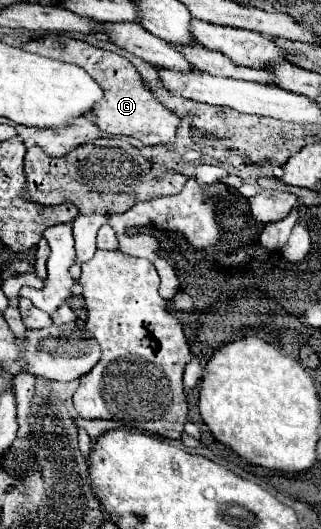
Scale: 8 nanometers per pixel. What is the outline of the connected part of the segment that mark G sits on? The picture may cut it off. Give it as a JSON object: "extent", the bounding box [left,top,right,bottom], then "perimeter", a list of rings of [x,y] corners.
{"extent":[24,35,182,145],"perimeter":[[[48,35],[44,39],[30,41],[24,49],[44,57],[80,65],[102,85],[106,95],[92,109],[92,113],[96,115],[96,125],[102,131],[110,135],[130,135],[140,139],[144,145],[160,145],[160,143],[170,143],[176,139],[176,127],[182,121],[182,115],[178,115],[176,111],[170,111],[158,101],[158,97],[152,93],[152,89],[148,89],[142,75],[126,57],[120,57],[112,51],[98,49],[86,41],[66,37],[66,35]]]}

